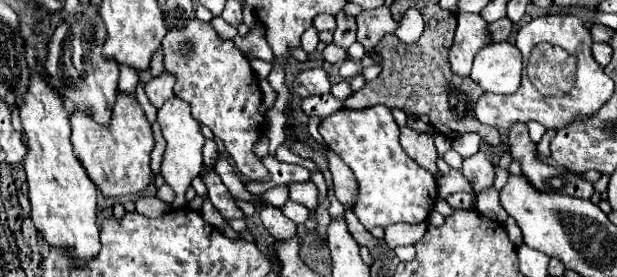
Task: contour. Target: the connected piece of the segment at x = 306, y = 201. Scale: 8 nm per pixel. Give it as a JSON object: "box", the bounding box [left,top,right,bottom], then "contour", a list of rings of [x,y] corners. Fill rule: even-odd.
{"box":[286,181,318,209],"contour":[[[304,181],[304,183],[288,183],[286,185],[290,191],[290,199],[308,207],[308,209],[316,209],[318,207],[318,189],[312,181]]]}

